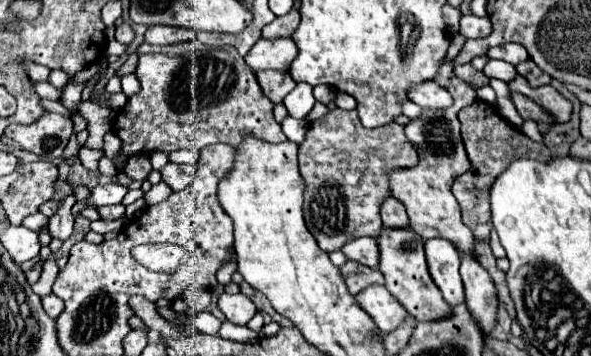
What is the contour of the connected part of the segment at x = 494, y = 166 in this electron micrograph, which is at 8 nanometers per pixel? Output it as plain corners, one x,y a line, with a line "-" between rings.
482,100
472,102
470,106
462,108
458,114
458,120
462,122
462,140
470,158
472,168
464,172
460,178
454,180
452,192
460,204
462,210
462,220
464,224
472,230
474,234
474,250
476,250
476,260
490,272
496,292
498,292
498,302
506,308
510,318
516,322
516,310
510,300
510,294
506,290
506,280
504,272
498,270
496,258
492,256
492,250
488,246
490,240
490,230
492,230
492,218
490,218
490,204
488,204
488,192
490,192
490,182
516,158
538,158
538,160
550,160
550,150
544,142
534,142
526,134
522,134
516,126
512,126
508,120
500,118
498,110

